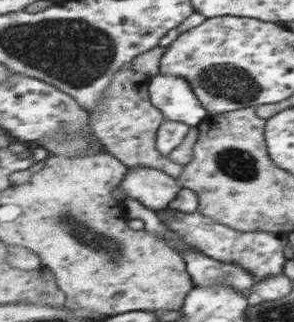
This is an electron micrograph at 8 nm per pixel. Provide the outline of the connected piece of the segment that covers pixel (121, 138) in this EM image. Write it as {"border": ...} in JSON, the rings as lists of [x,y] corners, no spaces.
{"border":[[[131,64],[121,68],[113,76],[100,104],[90,112],[90,126],[94,136],[100,139],[105,149],[129,166],[153,166],[179,181],[184,166],[176,164],[168,155],[163,155],[156,146],[164,113],[152,102],[149,90],[152,77],[134,70]]]}

